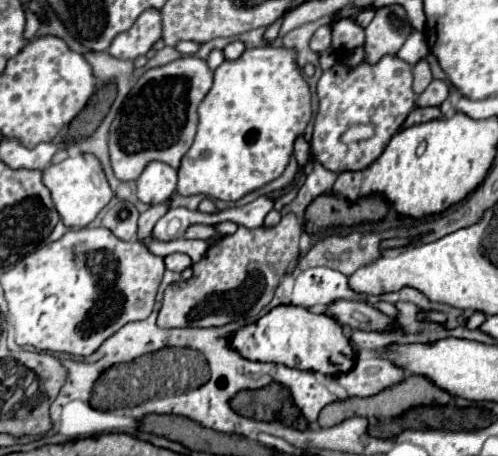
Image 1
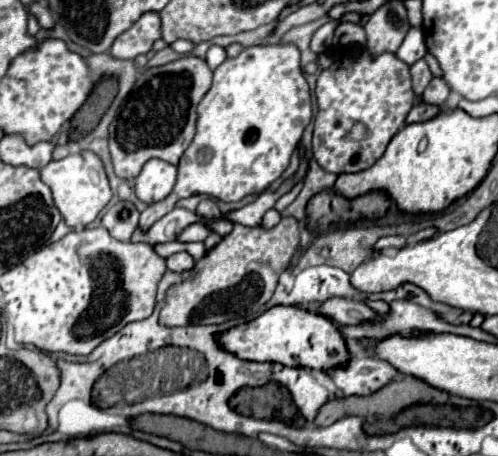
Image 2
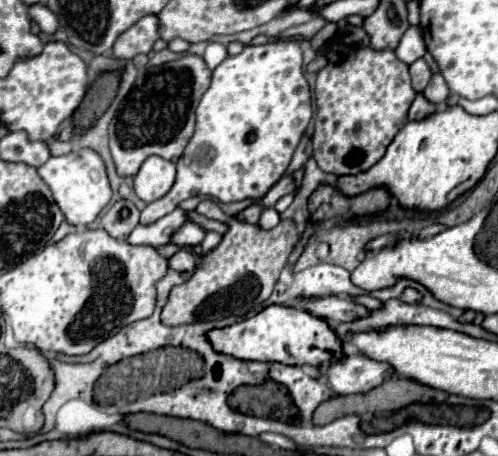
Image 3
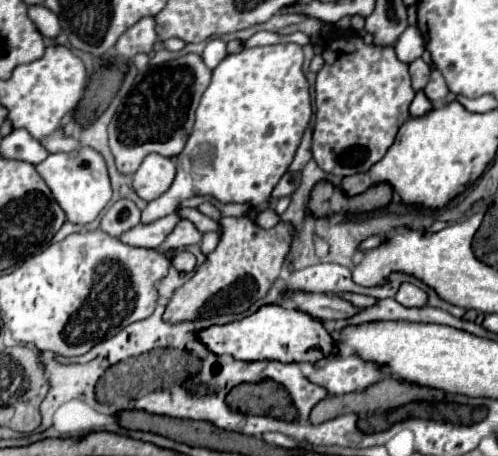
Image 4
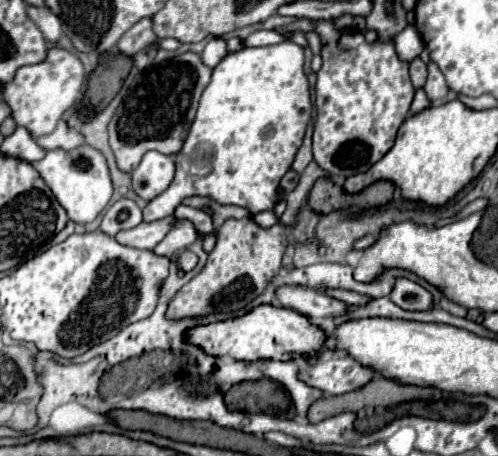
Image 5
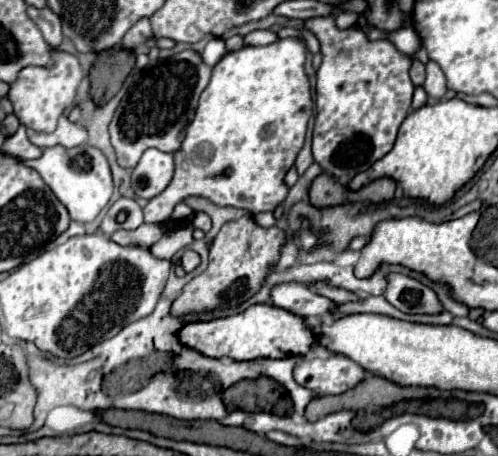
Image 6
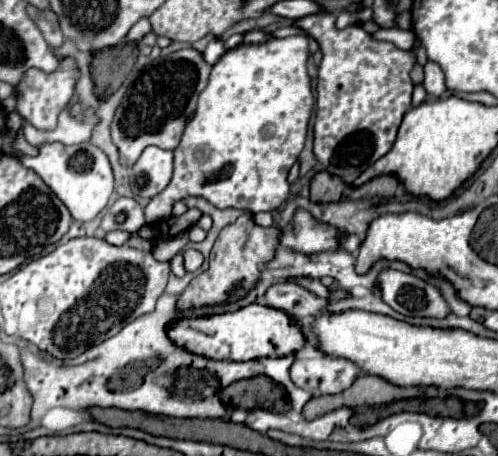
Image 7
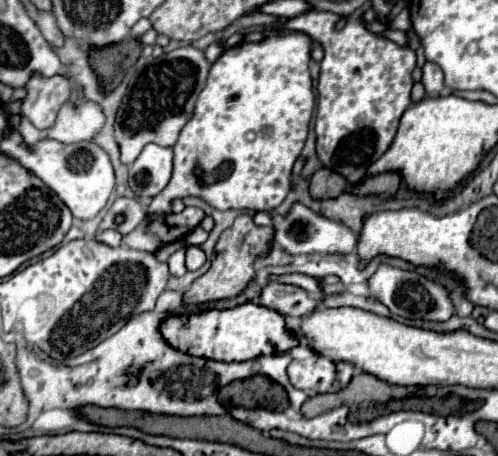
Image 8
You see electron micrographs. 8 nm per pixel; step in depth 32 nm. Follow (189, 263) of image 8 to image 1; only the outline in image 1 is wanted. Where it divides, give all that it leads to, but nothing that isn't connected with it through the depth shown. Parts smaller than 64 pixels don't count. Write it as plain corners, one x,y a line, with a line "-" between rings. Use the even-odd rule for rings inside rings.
170,254
164,258
164,264
168,270
174,270
174,272
182,272
184,268
192,266
192,260
186,256
186,254

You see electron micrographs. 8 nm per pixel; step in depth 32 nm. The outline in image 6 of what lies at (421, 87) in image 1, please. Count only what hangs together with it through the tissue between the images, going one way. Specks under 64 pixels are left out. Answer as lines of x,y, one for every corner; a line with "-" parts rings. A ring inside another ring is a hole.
418,60
412,62
412,84
414,86
422,86
426,80
426,66

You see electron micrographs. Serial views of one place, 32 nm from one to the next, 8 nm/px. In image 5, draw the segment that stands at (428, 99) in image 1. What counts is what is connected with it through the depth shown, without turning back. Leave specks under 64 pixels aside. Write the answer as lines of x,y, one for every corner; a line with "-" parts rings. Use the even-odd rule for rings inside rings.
434,62
428,64
428,82
424,86
424,92
430,100
442,100
448,96
448,86
442,76
442,72
436,68

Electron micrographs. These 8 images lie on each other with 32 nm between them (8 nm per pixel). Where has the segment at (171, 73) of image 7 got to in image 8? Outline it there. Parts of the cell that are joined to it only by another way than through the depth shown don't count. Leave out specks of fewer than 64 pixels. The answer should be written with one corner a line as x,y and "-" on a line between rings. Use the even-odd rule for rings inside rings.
186,46
156,58
138,72
136,78
130,78
128,92
114,122
114,138
120,146
122,164
132,164
150,142
164,148
172,148
178,142
180,130
192,118
196,98
206,86
208,72
210,64
206,62
204,52
194,46

